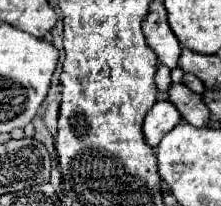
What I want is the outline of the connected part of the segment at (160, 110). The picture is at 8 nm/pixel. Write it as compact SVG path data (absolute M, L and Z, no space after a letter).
M159 100L155 102L155 106L149 110L145 122L143 122L143 136L145 142L151 148L157 148L161 138L173 130L177 124L181 122L181 114L177 114L175 106L167 100Z

